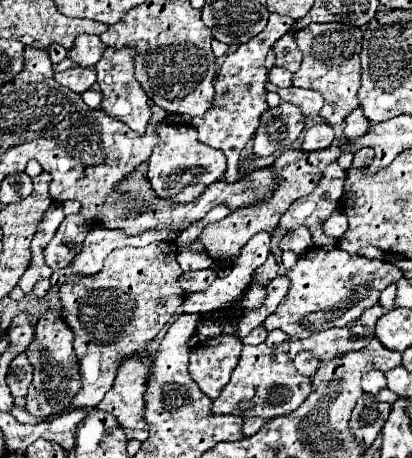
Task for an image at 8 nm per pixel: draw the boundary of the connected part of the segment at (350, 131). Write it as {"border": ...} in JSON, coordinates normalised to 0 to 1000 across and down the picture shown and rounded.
{"border":[[[876,236],[857,240],[857,249],[842,253],[842,262],[837,262],[837,301],[833,301],[833,314],[847,314],[862,301],[881,297],[891,275],[896,275],[896,262],[881,253],[881,240]]]}

